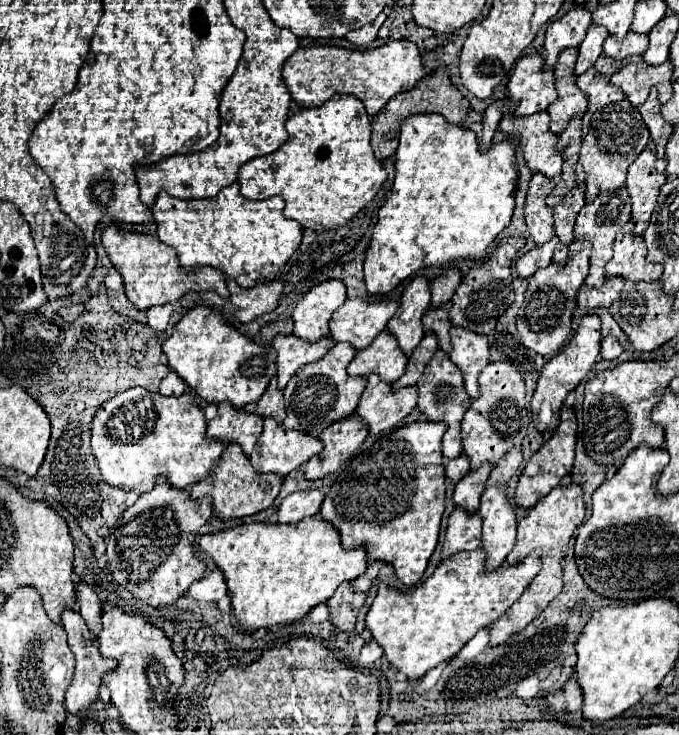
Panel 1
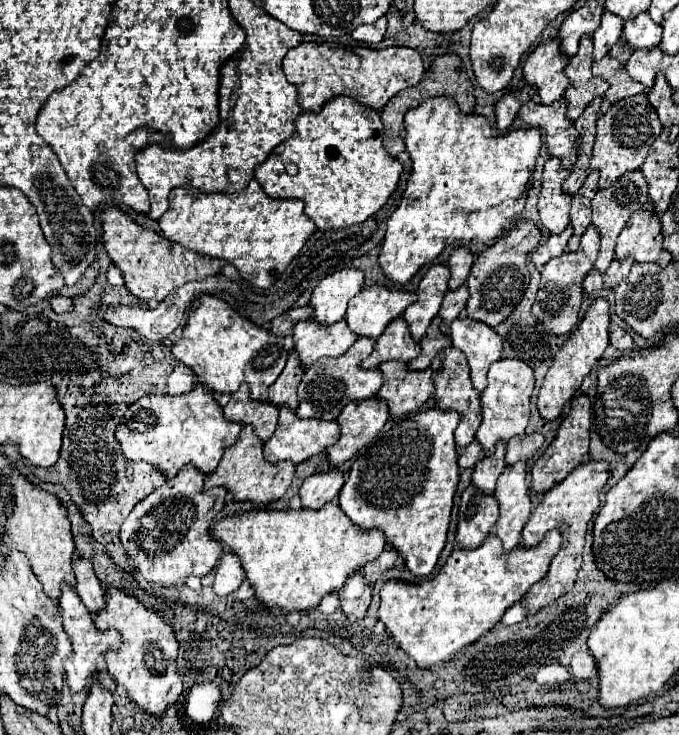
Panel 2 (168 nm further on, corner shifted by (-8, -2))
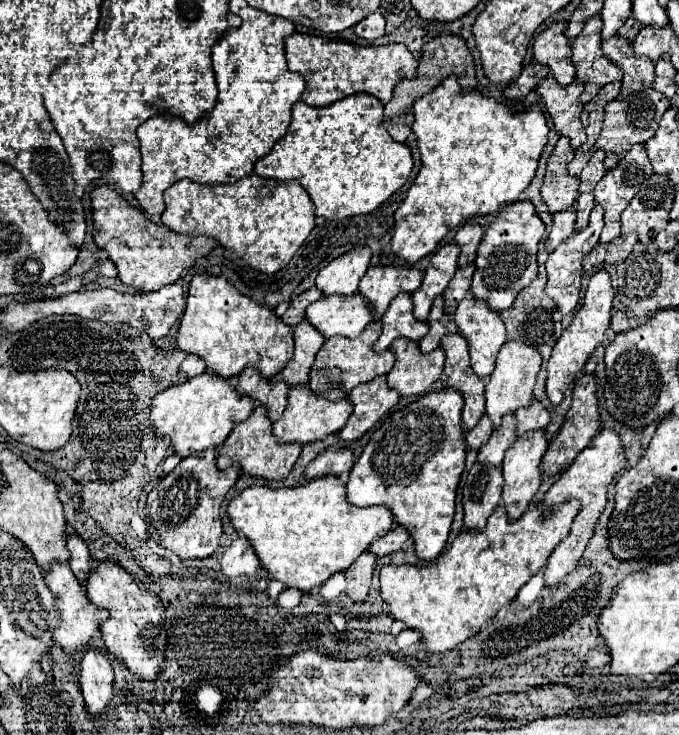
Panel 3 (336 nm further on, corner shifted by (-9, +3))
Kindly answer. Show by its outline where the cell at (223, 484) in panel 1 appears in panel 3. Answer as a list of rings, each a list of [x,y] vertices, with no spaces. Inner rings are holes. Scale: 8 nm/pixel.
[[[258,405],[246,421],[238,423],[238,425],[232,429],[232,433],[228,435],[228,439],[226,439],[224,445],[220,447],[218,469],[226,469],[228,465],[238,463],[238,465],[242,467],[242,471],[248,473],[248,475],[256,475],[256,477],[280,481],[280,479],[284,479],[284,477],[290,473],[290,469],[292,469],[292,465],[296,463],[300,451],[302,451],[302,445],[296,445],[296,443],[280,445],[280,443],[274,439],[272,421],[268,419],[268,409],[266,409],[264,405]]]

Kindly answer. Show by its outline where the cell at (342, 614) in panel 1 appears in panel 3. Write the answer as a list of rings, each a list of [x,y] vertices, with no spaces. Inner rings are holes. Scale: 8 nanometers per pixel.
[[[364,551],[350,567],[346,573],[346,581],[348,581],[348,597],[352,597],[354,601],[364,601],[368,595],[368,587],[372,581],[372,571],[374,571],[374,563],[376,563],[376,555],[372,555],[370,551]]]

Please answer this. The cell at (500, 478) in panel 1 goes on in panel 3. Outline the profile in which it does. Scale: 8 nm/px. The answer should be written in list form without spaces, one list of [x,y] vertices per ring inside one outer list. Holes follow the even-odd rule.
[[[532,401],[532,405],[528,405],[528,409],[516,411],[516,419],[518,419],[516,433],[520,435],[520,433],[526,433],[526,431],[544,429],[550,421],[550,415],[548,415],[548,409],[540,401]]]

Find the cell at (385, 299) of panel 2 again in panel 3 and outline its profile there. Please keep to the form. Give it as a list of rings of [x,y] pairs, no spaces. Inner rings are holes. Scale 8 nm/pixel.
[[[378,265],[370,267],[360,281],[360,295],[368,299],[374,309],[374,319],[380,319],[390,301],[406,291],[414,293],[424,279],[424,271],[402,265]]]

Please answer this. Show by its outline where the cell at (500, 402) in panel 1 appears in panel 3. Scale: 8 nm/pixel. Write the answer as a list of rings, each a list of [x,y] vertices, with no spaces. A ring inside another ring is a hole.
[[[508,341],[500,347],[496,357],[496,369],[492,371],[486,383],[486,413],[490,415],[494,427],[500,425],[500,419],[506,413],[516,411],[520,407],[528,407],[532,403],[534,399],[532,389],[534,389],[540,365],[542,365],[540,353],[530,345],[524,345],[522,341]]]

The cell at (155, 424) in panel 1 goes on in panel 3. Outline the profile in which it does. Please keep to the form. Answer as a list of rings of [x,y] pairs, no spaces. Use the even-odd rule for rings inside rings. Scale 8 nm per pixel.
[[[202,373],[182,385],[172,385],[170,389],[158,393],[152,399],[150,421],[162,437],[170,437],[176,453],[188,457],[196,451],[220,447],[234,429],[234,425],[248,419],[254,407],[256,403],[248,395],[238,393],[228,379],[212,373]]]

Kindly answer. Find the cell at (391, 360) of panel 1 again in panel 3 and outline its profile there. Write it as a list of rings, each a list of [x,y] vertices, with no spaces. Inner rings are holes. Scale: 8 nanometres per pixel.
[[[400,293],[400,297],[392,301],[392,305],[386,309],[382,317],[382,323],[382,335],[374,343],[376,353],[388,349],[392,341],[398,337],[420,341],[430,329],[428,321],[416,321],[416,317],[412,315],[412,299],[408,293]]]

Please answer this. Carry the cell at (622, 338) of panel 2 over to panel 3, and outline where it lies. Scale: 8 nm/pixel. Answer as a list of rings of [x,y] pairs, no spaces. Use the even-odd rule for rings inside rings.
[[[616,311],[616,313],[614,313],[614,317],[612,317],[612,329],[614,329],[616,333],[630,329],[630,323],[628,323],[628,317],[626,317],[624,311]]]

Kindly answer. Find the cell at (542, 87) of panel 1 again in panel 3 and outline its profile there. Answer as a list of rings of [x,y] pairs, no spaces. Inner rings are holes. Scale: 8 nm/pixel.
[[[554,23],[548,29],[544,29],[536,39],[534,39],[534,59],[538,63],[548,65],[548,69],[554,73],[554,79],[566,87],[568,83],[574,81],[574,63],[572,63],[572,51],[570,51],[570,41],[564,35],[566,23]]]

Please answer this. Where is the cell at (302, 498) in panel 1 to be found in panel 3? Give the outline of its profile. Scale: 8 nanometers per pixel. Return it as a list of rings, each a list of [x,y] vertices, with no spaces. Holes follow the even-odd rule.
[[[328,447],[306,467],[306,481],[322,475],[346,477],[354,465],[354,453],[348,447]]]

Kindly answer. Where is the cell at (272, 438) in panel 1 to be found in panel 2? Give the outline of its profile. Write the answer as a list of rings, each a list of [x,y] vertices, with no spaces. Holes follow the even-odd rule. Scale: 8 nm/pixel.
[[[287,406],[279,408],[279,424],[275,434],[265,442],[263,446],[263,456],[275,464],[275,462],[283,462],[289,460],[293,464],[301,464],[307,458],[321,454],[323,450],[327,450],[329,446],[333,446],[339,438],[339,426],[337,422],[325,422],[325,420],[301,420],[295,416],[293,410],[289,410]]]

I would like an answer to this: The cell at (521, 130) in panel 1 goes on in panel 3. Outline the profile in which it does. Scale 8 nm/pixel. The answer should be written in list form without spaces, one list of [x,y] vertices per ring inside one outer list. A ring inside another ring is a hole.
[[[552,75],[536,85],[536,93],[540,95],[540,103],[546,107],[548,115],[554,121],[554,127],[560,135],[570,137],[572,149],[578,149],[586,141],[584,127],[580,123],[582,103],[578,97],[582,95],[584,85],[574,79],[570,85],[560,87]]]

